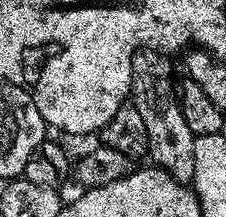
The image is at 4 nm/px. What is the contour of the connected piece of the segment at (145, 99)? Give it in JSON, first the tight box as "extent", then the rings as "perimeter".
{"extent":[130,49,194,184],"perimeter":[[[143,49],[134,54],[134,84],[130,87],[130,99],[136,113],[144,119],[144,129],[148,129],[148,155],[157,166],[165,169],[166,172],[176,181],[189,184],[194,178],[194,134],[188,129],[188,121],[184,121],[182,104],[180,102],[180,91],[176,86],[176,79],[170,76],[170,63],[165,54],[160,51]]]}

